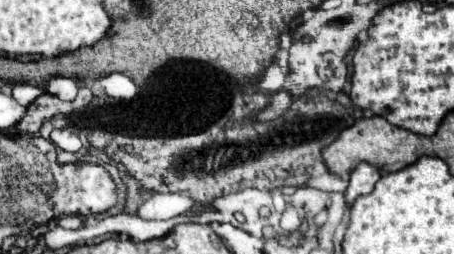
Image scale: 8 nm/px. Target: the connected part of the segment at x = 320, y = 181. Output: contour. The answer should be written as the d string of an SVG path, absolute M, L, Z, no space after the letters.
M326 171L326 173L322 173L320 177L312 177L312 179L310 179L310 185L316 187L316 189L322 189L322 191L340 191L340 193L344 193L348 181L344 181L344 179L340 179L338 175Z

